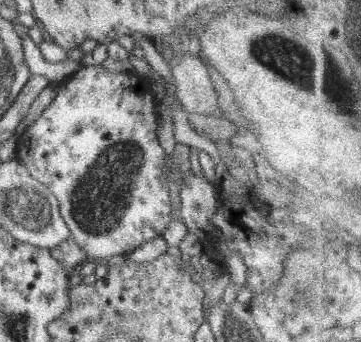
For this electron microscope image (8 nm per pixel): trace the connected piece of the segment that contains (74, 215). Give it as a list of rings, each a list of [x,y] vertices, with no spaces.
[[[100,66],[81,67],[69,76],[66,80],[58,82],[58,94],[52,104],[42,112],[40,118],[32,123],[23,133],[18,136],[19,147],[16,149],[16,156],[24,163],[26,169],[35,181],[42,183],[50,192],[52,197],[59,204],[59,212],[64,220],[72,238],[76,244],[86,252],[88,257],[110,259],[118,254],[125,255],[133,251],[142,243],[163,237],[165,231],[172,222],[170,189],[167,180],[162,174],[162,167],[166,164],[166,153],[162,148],[156,130],[158,129],[159,102],[152,90],[152,85],[146,76],[135,74],[133,71],[124,74],[110,74],[102,70]]]

